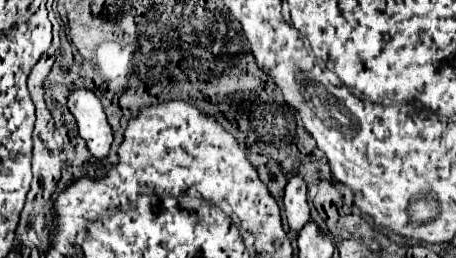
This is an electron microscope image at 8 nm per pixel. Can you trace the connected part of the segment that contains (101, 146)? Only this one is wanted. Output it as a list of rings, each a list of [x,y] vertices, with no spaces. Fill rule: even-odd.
[[[78,88],[70,92],[68,108],[76,118],[80,138],[86,142],[90,154],[98,160],[104,160],[112,144],[112,128],[106,120],[100,100],[94,96],[94,92]]]

